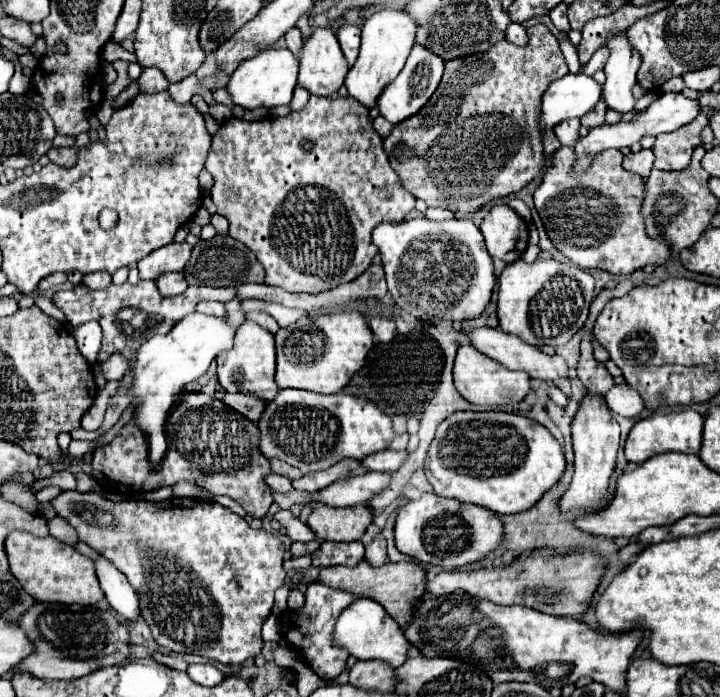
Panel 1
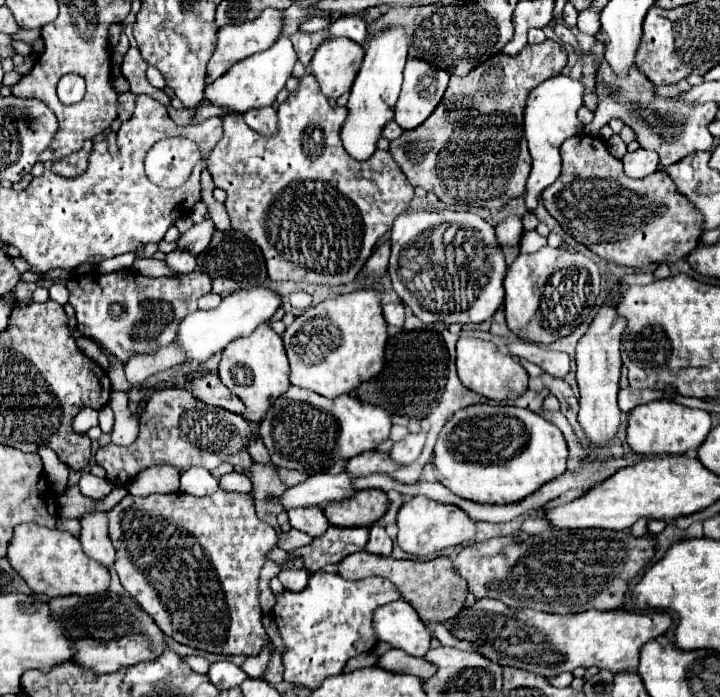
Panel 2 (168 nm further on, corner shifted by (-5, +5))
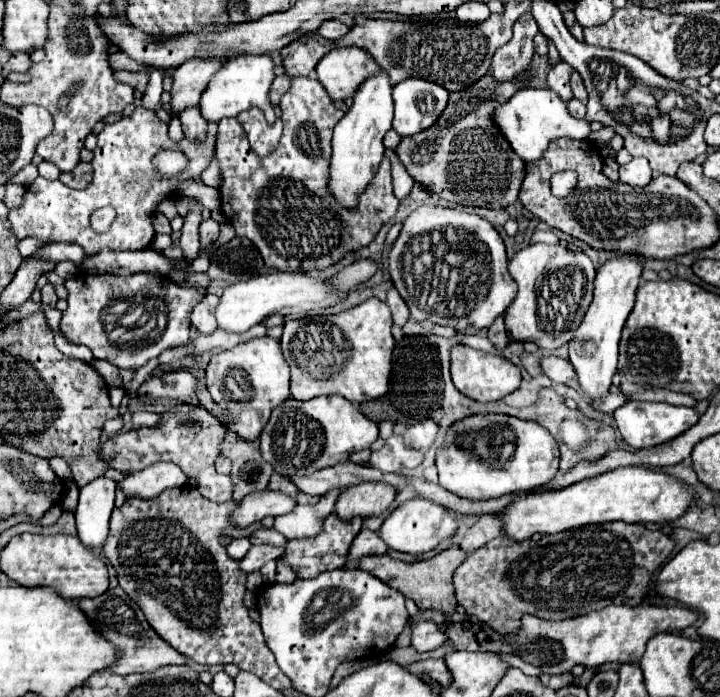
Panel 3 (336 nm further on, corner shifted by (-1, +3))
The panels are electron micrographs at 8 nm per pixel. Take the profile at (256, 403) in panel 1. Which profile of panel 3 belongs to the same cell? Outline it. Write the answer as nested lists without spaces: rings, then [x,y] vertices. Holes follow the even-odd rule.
[[[188,370],[166,372],[162,378],[150,376],[140,388],[140,394],[148,394],[154,398],[176,398],[180,402],[196,396],[198,378]]]

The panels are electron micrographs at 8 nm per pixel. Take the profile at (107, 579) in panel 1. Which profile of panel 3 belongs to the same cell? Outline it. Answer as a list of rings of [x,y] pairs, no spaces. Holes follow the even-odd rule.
[[[104,476],[80,488],[80,500],[74,512],[76,528],[80,542],[92,552],[100,552],[108,538],[108,522],[114,510],[114,490],[116,482]]]

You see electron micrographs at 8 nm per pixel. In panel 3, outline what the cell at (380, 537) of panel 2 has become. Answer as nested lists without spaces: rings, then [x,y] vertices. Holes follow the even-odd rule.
[[[362,528],[362,532],[356,536],[354,544],[350,546],[348,558],[358,560],[358,558],[370,556],[370,554],[386,554],[386,550],[388,550],[388,546],[384,544],[384,540],[380,538],[378,532]]]

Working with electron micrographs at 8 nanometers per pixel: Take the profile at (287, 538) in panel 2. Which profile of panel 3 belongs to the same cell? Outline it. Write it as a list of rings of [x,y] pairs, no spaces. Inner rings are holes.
[[[260,528],[260,530],[256,530],[256,532],[250,536],[250,542],[252,542],[252,544],[270,544],[270,546],[286,546],[286,544],[288,544],[286,536],[280,534],[280,532],[276,532],[274,528],[270,528],[270,530]]]

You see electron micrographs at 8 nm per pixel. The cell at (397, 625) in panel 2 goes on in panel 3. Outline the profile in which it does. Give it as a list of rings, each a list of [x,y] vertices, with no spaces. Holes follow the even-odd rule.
[[[410,620],[410,630],[412,630],[412,648],[418,652],[428,652],[436,650],[446,642],[446,636],[438,630],[434,622],[424,622],[424,620]]]

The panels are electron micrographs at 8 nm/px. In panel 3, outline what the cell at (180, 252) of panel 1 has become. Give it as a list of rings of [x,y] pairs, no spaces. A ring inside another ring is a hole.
[[[204,220],[200,224],[200,246],[206,248],[210,246],[212,242],[218,240],[218,234],[220,234],[220,224],[216,224],[216,220]]]

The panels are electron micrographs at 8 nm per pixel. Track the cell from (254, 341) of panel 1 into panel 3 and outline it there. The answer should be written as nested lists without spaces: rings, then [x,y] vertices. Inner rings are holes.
[[[270,336],[252,338],[248,342],[240,342],[232,350],[214,354],[206,368],[206,384],[212,398],[222,404],[222,408],[228,412],[228,422],[248,442],[260,436],[270,418],[270,412],[282,400],[290,398],[288,382],[290,368],[282,356],[280,342]]]

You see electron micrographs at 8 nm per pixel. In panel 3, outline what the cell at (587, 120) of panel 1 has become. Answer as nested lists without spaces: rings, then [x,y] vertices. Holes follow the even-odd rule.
[[[574,70],[572,76],[570,76],[570,84],[572,84],[572,92],[574,92],[574,98],[580,100],[582,104],[588,102],[588,94],[586,94],[586,88],[584,88],[584,82],[580,78],[580,74]]]

